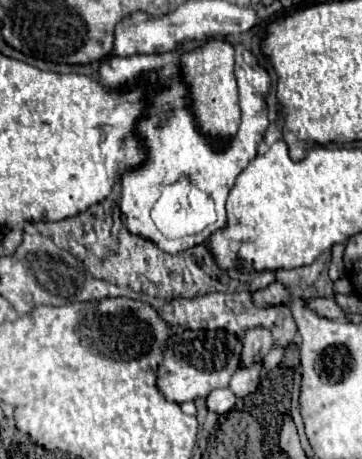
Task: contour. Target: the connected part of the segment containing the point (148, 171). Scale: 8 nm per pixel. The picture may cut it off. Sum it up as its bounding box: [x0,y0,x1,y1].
[97,42,269,254]

